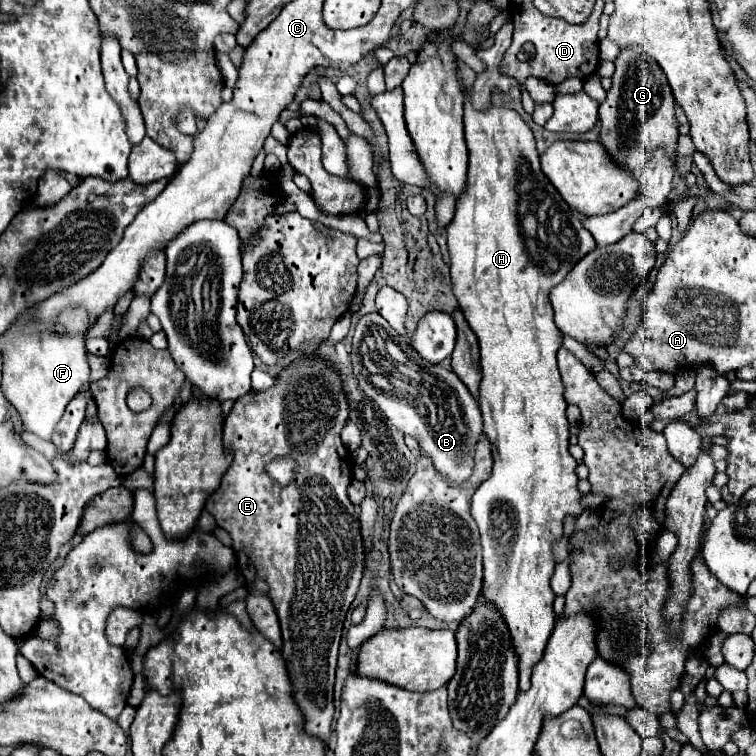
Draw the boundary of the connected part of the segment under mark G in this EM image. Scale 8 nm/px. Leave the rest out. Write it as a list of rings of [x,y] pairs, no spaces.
[[[639,46],[621,50],[615,66],[617,70],[613,74],[613,86],[607,92],[605,102],[599,106],[599,138],[619,168],[641,176],[645,162],[649,162],[649,154],[653,154],[657,146],[665,146],[669,152],[677,150],[679,130],[675,116],[675,98],[661,68],[653,58],[645,56]]]

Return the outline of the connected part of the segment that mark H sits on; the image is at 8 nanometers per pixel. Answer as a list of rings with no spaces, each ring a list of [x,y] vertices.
[[[465,88],[465,142],[469,148],[469,174],[467,174],[467,190],[463,192],[463,198],[457,202],[455,208],[455,218],[453,222],[447,226],[447,246],[449,246],[449,254],[451,254],[451,280],[453,280],[453,292],[459,300],[459,308],[465,316],[467,322],[471,322],[471,330],[477,334],[479,338],[479,346],[481,346],[481,370],[483,370],[483,380],[481,380],[481,394],[479,394],[479,406],[481,406],[481,414],[483,414],[483,432],[487,434],[487,438],[493,444],[493,474],[487,482],[483,482],[471,500],[471,514],[479,526],[481,532],[481,546],[483,546],[483,568],[485,568],[485,576],[483,576],[483,590],[481,594],[485,598],[489,598],[503,614],[509,632],[513,636],[513,646],[519,654],[519,688],[521,690],[529,690],[531,684],[531,670],[533,666],[543,658],[543,650],[547,646],[547,640],[555,628],[555,612],[553,612],[553,600],[555,594],[549,586],[549,578],[553,576],[553,568],[555,568],[555,560],[553,560],[553,552],[551,552],[551,544],[555,540],[559,540],[563,536],[563,518],[567,514],[581,514],[585,508],[579,504],[579,490],[577,490],[577,462],[575,458],[569,454],[569,422],[565,418],[565,408],[567,402],[563,398],[563,382],[557,370],[557,350],[561,346],[561,332],[555,326],[554,311],[549,304],[549,292],[553,286],[557,286],[573,268],[575,262],[579,262],[581,258],[585,258],[589,252],[595,250],[595,240],[589,234],[589,230],[583,228],[583,224],[573,218],[571,208],[567,206],[567,202],[559,196],[559,192],[551,186],[551,182],[545,178],[545,174],[541,172],[539,166],[539,154],[535,150],[535,140],[533,140],[533,132],[531,128],[523,122],[523,118],[519,116],[519,112],[513,108],[513,102],[507,100],[507,94],[501,90],[493,90],[491,92],[491,100],[487,110],[475,110],[471,104],[471,88]]]

